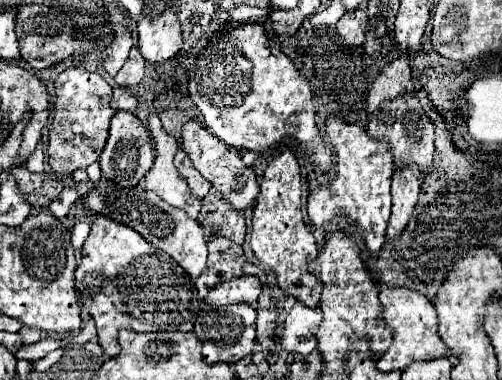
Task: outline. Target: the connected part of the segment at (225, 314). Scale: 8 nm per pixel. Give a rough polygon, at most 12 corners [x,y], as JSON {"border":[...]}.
{"border":[[208,306],[194,334],[206,362],[238,362],[254,350],[256,310]]}

